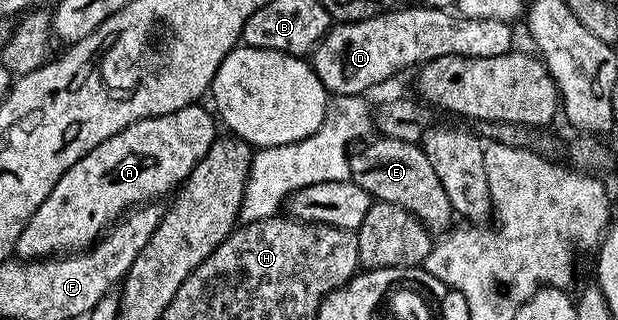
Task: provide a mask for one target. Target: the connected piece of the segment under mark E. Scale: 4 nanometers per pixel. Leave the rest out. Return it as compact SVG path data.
M378 135L376 139L365 142L370 144L362 143L358 152L357 149L350 151L350 177L356 184L363 186L363 190L367 190L367 194L371 194L374 201L382 200L403 206L411 215L417 217L430 233L444 233L450 227L448 224L449 216L451 217L447 190L443 190L443 182L439 182L439 177L431 167L431 162L427 162L427 154L420 144L382 135Z

